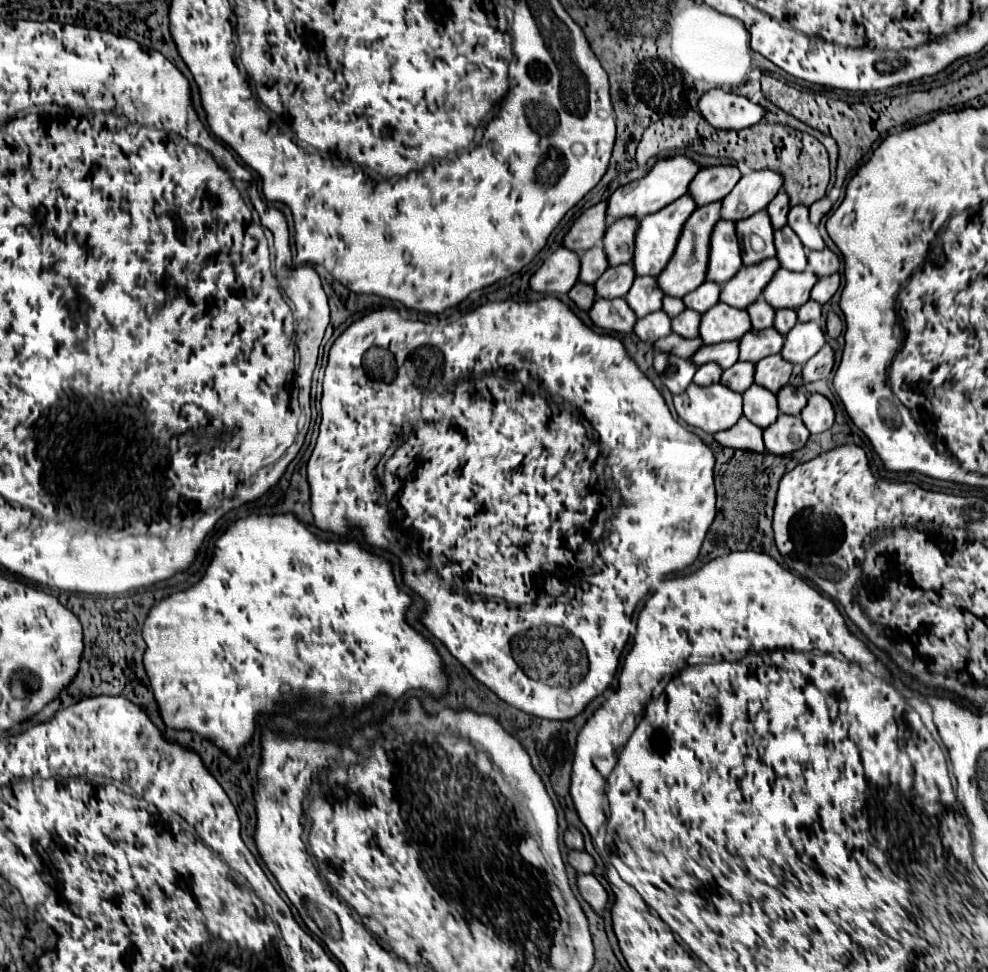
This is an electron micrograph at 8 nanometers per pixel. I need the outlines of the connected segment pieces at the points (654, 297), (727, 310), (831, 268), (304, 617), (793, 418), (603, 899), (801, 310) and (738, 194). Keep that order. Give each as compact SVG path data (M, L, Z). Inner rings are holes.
M638 277L626 295L628 305L634 309L638 317L662 309L662 299L664 299L664 291L658 287L656 279L652 277Z
M718 303L710 311L702 315L700 323L700 337L706 345L720 343L720 341L734 341L742 339L744 333L752 329L750 315L744 309L736 309L724 303Z
M828 247L824 251L810 251L808 253L808 265L818 277L826 277L838 271L840 259L836 253L832 253Z
M250 515L250 517L234 523L216 541L214 557L212 557L210 567L206 569L204 577L200 579L200 583L196 583L194 587L190 587L182 593L174 593L170 597L158 601L150 609L150 613L144 621L144 629L142 629L146 647L148 647L144 653L144 667L150 677L150 685L152 685L154 697L160 705L160 713L162 713L162 719L166 725L206 735L220 749L224 749L230 757L238 759L240 749L244 745L248 745L248 741L254 733L256 715L274 711L274 703L280 701L282 685L290 685L292 689L314 695L317 699L323 700L325 706L337 706L341 708L341 712L348 711L347 718L352 717L356 711L362 710L366 704L371 703L378 693L386 693L394 699L398 699L402 693L406 693L410 689L426 689L436 697L444 695L448 681L446 681L446 675L440 671L442 661L440 661L434 645L428 639L424 639L420 633L416 633L404 621L404 611L408 605L410 605L410 597L402 589L398 589L390 563L382 557L376 557L376 555L364 551L356 541L338 541L338 543L320 541L294 515L272 515L272 517L270 515Z
M780 413L776 423L764 429L766 449L774 455L786 455L798 451L806 445L810 437L808 427L804 425L800 415L784 415Z
M580 875L578 877L578 887L580 887L580 895L598 911L604 913L606 903L608 903L608 891L604 889L604 885L592 875Z
M808 301L802 307L798 307L798 321L818 321L820 319L820 303Z
M750 171L746 173L730 195L722 199L722 219L740 221L762 209L780 193L784 177L776 171Z

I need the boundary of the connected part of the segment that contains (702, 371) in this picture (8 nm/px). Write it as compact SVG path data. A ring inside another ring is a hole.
M706 363L702 367L698 367L696 375L694 375L694 381L698 385L712 385L712 383L718 383L722 377L722 369L718 363Z

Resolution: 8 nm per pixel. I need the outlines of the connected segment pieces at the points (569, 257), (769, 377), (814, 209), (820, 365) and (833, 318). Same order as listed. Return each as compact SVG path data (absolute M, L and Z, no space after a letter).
M570 249L554 251L532 275L530 287L540 293L568 293L580 277L580 255Z
M768 355L760 363L756 363L756 383L778 393L792 375L792 363L782 359L782 355Z
M824 197L824 199L820 199L820 201L816 201L812 207L810 207L810 219L812 219L812 223L820 223L820 219L828 213L832 209L832 201L828 199L828 197Z
M830 345L822 347L806 365L802 371L804 381L818 381L826 379L834 367L834 349Z
M830 311L828 313L828 321L826 321L826 333L828 333L828 337L838 337L840 333L842 333L842 319L840 319L840 315L836 315L834 311Z

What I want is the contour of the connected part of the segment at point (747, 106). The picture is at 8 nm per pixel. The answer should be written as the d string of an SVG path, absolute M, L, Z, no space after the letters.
M712 89L700 99L700 113L712 127L718 129L746 129L766 117L766 109L750 101L744 95L724 93L722 89Z

